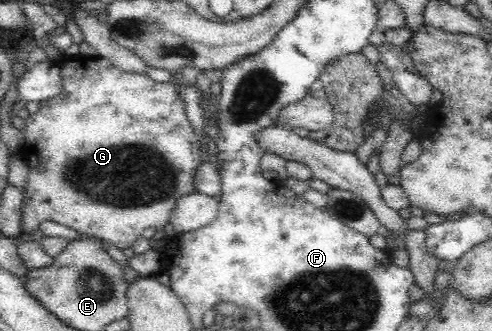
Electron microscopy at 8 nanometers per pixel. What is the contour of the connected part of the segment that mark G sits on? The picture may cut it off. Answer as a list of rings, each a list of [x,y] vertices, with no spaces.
[[[65,53],[54,62],[56,68],[60,70],[61,91],[52,99],[41,101],[40,109],[30,114],[24,120],[22,135],[24,144],[20,147],[19,156],[26,163],[29,173],[25,187],[20,188],[23,191],[23,205],[20,215],[20,233],[22,238],[27,238],[45,221],[54,221],[60,225],[66,225],[84,236],[90,235],[97,239],[106,241],[119,250],[125,250],[132,247],[136,240],[142,236],[142,231],[148,227],[161,229],[169,223],[169,217],[174,209],[175,203],[180,197],[195,192],[193,187],[192,175],[194,169],[201,163],[199,154],[201,153],[199,138],[195,135],[192,125],[188,120],[187,109],[184,100],[180,97],[177,86],[170,82],[156,82],[146,74],[128,73],[123,69],[116,67],[110,59],[102,57],[68,57]]]

